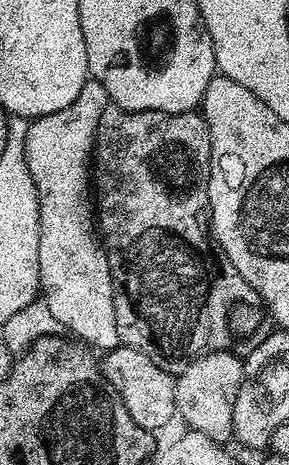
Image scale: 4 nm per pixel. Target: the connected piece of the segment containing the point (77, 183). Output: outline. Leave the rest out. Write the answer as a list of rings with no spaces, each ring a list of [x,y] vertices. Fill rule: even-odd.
[[[86,81],[80,95],[59,113],[35,117],[26,128],[26,162],[38,192],[40,211],[40,271],[38,283],[41,300],[48,305],[52,315],[63,330],[71,329],[79,342],[98,351],[118,348],[120,342],[116,331],[116,307],[114,306],[114,284],[108,267],[103,242],[96,232],[96,209],[92,204],[92,158],[94,136],[100,123],[100,115],[106,109],[102,105],[102,93],[97,81],[89,85]]]

